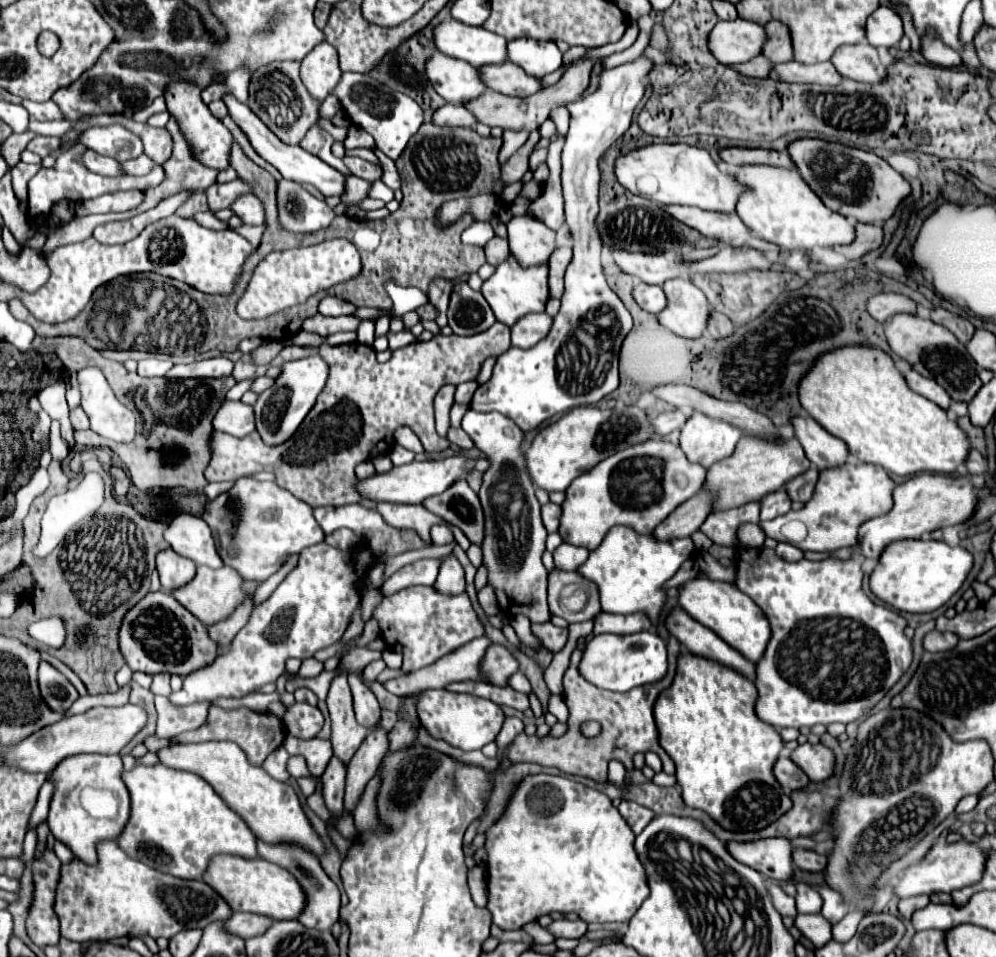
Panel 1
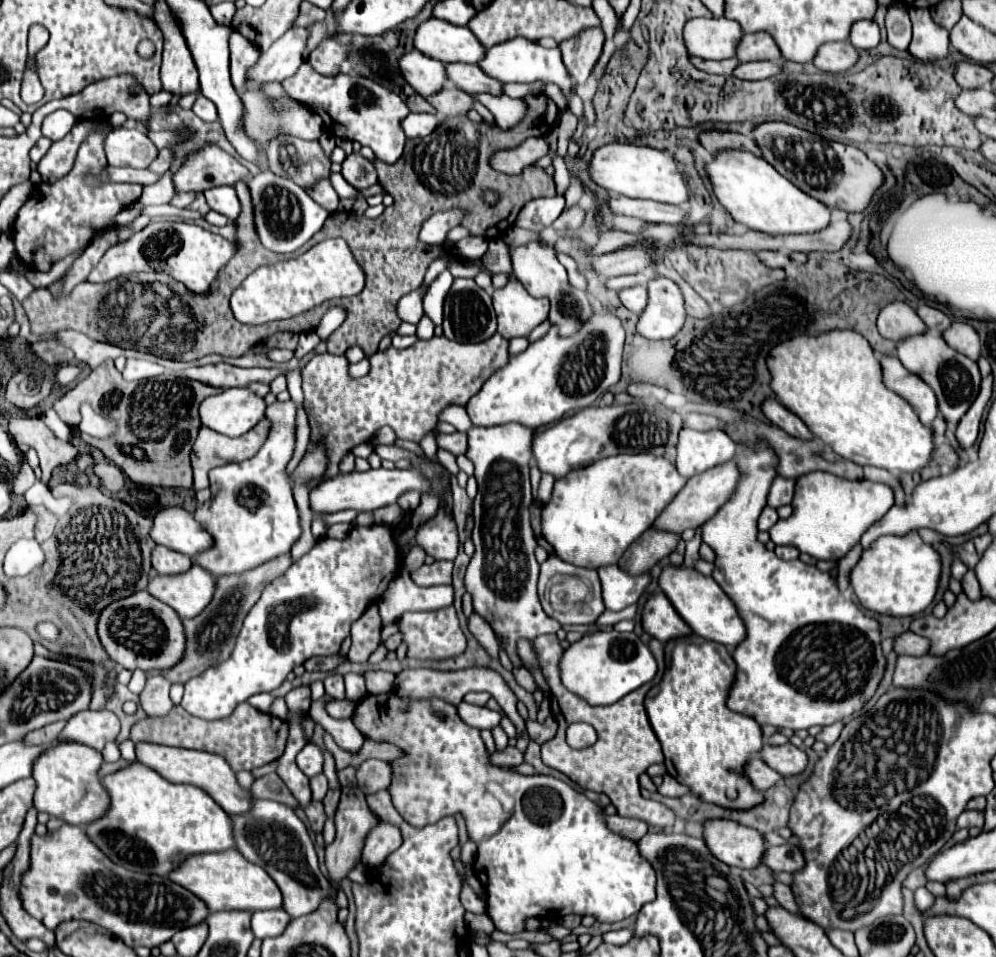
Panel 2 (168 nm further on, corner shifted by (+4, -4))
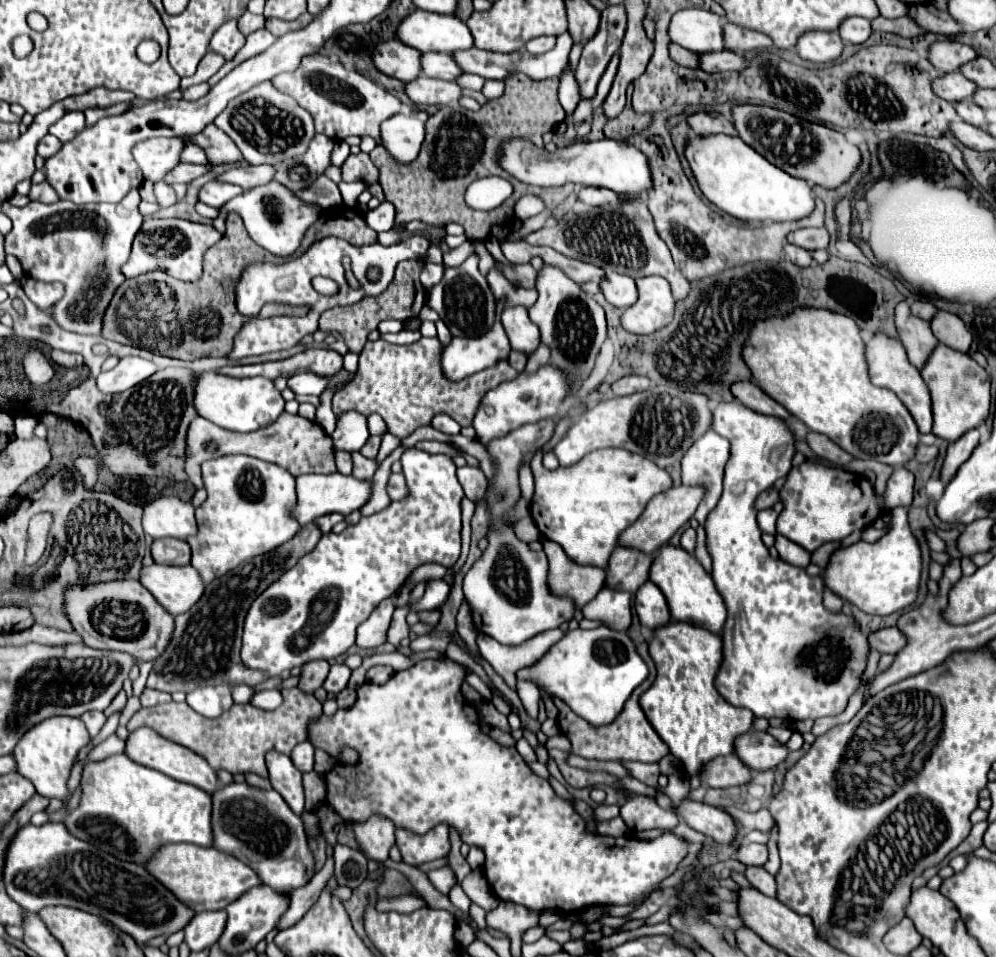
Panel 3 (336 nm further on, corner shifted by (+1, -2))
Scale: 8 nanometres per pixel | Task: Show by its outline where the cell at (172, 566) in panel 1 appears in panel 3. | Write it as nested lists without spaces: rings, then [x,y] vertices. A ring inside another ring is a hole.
[[[171,538],[165,540],[155,540],[151,544],[151,554],[153,560],[157,564],[171,564],[171,566],[185,566],[191,560],[191,550],[189,544],[183,540],[173,540]]]

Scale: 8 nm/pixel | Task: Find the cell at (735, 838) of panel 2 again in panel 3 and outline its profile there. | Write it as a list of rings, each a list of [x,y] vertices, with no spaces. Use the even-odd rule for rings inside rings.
[[[681,800],[673,812],[683,818],[693,830],[705,834],[707,838],[713,838],[715,842],[729,844],[737,834],[735,820],[721,808],[695,802],[695,800]]]

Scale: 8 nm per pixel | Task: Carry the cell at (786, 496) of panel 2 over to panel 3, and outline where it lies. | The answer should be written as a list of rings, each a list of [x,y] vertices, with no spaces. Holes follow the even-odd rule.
[[[769,488],[769,490],[765,490],[765,492],[761,492],[761,494],[757,496],[757,500],[755,500],[755,508],[757,508],[757,510],[771,508],[777,500],[779,500],[777,490],[775,490],[775,488]]]

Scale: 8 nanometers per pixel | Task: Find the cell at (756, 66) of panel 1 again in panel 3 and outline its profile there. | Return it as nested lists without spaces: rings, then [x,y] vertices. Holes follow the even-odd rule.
[[[675,42],[669,44],[669,56],[671,56],[677,64],[681,64],[681,66],[697,68],[697,64],[699,64],[699,54],[693,54],[693,52],[689,52],[689,50],[683,50],[683,48],[681,48],[679,44],[675,44]]]

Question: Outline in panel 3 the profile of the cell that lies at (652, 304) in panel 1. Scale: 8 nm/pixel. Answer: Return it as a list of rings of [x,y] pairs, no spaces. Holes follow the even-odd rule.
[[[605,272],[599,286],[605,300],[617,308],[627,308],[637,300],[637,286],[635,286],[635,280],[629,276]]]

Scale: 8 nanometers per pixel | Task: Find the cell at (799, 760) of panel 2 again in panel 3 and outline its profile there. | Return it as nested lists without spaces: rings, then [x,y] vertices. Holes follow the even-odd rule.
[[[749,730],[735,738],[735,756],[751,770],[769,770],[785,760],[789,750],[767,732]]]

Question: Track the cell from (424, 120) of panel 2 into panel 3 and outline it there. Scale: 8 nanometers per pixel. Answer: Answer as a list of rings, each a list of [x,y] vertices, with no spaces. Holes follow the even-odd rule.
[[[399,112],[381,124],[381,146],[397,164],[411,164],[421,150],[425,124],[409,112]]]

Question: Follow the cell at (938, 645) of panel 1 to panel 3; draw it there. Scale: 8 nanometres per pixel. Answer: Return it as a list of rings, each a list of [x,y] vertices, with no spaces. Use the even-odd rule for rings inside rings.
[[[881,628],[867,636],[869,650],[877,650],[879,654],[897,654],[905,646],[905,636],[897,632],[897,628]]]

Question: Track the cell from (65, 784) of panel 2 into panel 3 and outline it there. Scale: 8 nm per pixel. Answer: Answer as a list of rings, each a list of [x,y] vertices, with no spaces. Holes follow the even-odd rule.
[[[53,716],[49,720],[43,720],[37,724],[37,728],[31,728],[23,734],[23,740],[17,742],[13,748],[13,758],[17,762],[17,772],[33,782],[35,790],[41,796],[47,798],[59,798],[65,800],[67,796],[67,778],[73,766],[73,760],[77,752],[89,742],[89,734],[85,724],[79,718],[69,716]]]

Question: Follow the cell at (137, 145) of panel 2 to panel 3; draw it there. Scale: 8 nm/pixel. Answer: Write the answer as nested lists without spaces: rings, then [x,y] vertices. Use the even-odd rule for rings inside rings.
[[[177,137],[145,140],[133,148],[133,158],[147,180],[161,182],[179,164],[185,144],[185,138]]]

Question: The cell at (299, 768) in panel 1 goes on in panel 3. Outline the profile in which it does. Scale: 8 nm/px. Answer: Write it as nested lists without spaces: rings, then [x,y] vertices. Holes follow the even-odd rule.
[[[329,855],[325,866],[309,880],[309,884],[297,888],[297,890],[291,894],[289,910],[281,916],[281,920],[279,920],[279,924],[277,924],[277,930],[289,928],[289,926],[293,926],[297,920],[301,920],[301,916],[317,902],[317,896],[323,892],[323,888],[325,888],[327,882],[331,880],[329,876],[333,876],[333,873],[334,859],[332,855]]]

